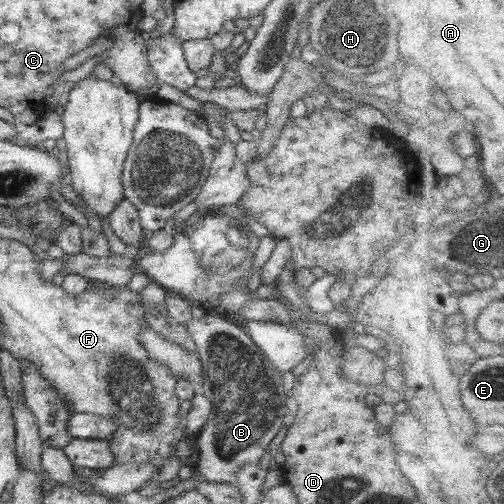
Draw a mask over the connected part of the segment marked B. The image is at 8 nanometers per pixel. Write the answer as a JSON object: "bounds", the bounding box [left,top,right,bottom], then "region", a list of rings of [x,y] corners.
{"bounds":[186,312,288,485],"region":[[[216,312],[207,313],[201,319],[192,318],[186,331],[196,346],[196,356],[201,363],[203,396],[212,407],[207,422],[196,438],[197,465],[192,468],[194,474],[201,476],[203,481],[235,485],[235,470],[257,462],[282,427],[281,420],[288,412],[284,404],[288,393],[281,388],[282,382],[277,382],[281,380],[281,374],[261,355],[260,348],[247,336],[244,329],[227,318],[222,319]]]}

